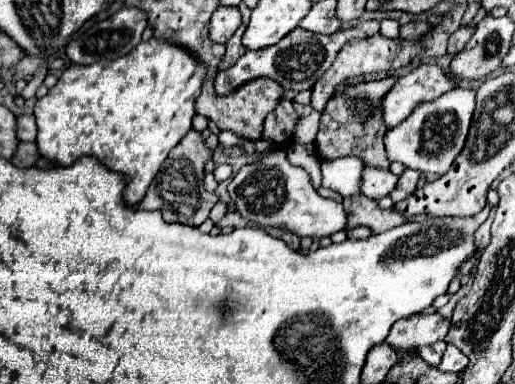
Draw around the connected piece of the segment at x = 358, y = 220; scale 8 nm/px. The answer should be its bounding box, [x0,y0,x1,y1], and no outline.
[343,194,403,232]

